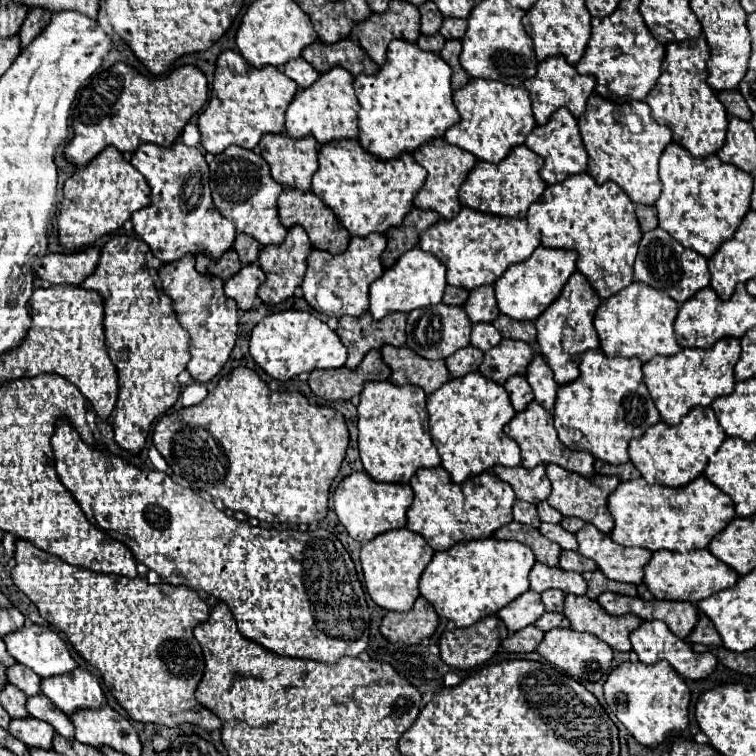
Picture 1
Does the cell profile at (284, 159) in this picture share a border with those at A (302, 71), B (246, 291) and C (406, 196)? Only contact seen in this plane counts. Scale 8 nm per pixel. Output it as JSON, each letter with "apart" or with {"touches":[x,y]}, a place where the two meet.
{"A":"apart","B":"apart","C":{"touches":[317,168]}}

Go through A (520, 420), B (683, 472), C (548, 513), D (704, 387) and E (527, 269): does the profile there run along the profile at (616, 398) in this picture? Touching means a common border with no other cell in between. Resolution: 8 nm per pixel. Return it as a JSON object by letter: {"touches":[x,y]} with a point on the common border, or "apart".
{"A":{"touches":[565,445]},"B":{"touches":[639,437]},"C":"apart","D":{"touches":[649,392]},"E":"apart"}

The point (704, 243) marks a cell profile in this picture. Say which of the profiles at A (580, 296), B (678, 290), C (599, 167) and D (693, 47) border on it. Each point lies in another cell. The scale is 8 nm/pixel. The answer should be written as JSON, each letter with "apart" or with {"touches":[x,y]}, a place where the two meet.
{"A":"apart","B":{"touches":[681,243]},"C":{"touches":[658,172]},"D":{"touches":[691,153]}}

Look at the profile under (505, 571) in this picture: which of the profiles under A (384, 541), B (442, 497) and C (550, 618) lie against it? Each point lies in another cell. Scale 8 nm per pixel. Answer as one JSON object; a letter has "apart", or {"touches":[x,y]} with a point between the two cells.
{"A":{"touches":[423,571]},"B":{"touches":[463,541]},"C":"apart"}

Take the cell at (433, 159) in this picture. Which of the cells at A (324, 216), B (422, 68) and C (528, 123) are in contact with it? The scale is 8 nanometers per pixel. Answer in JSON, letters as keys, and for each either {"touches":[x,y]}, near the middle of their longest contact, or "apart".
{"A":"apart","B":{"touches":[425,142]},"C":{"touches":[459,147]}}

